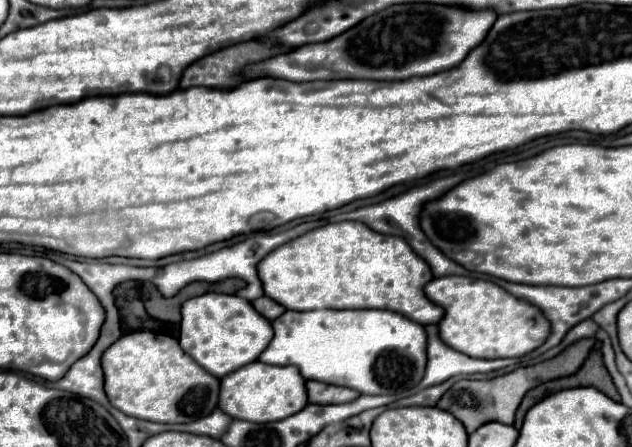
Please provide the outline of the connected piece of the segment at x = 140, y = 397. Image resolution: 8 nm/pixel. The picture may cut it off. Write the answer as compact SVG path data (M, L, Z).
M133 331L123 335L115 345L111 345L103 353L103 373L105 373L105 393L111 401L111 405L125 415L157 421L157 423L191 423L195 419L201 419L203 415L209 415L213 409L217 409L219 403L219 379L207 373L203 367L199 367L185 351L181 351L181 345L175 337L163 335L163 333L151 333L151 331Z

